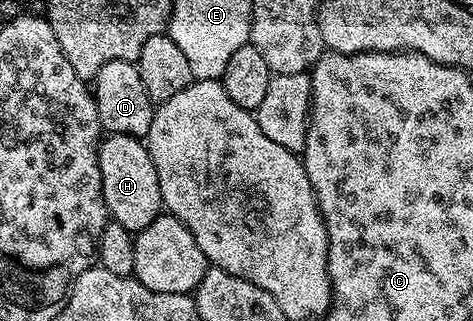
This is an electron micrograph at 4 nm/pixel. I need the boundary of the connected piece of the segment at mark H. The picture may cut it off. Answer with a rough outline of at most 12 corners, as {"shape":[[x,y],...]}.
{"shape":[[103,136],[109,220],[137,235],[163,216],[145,140]]}

